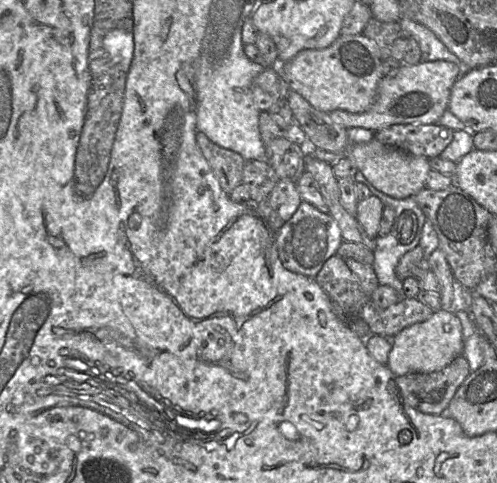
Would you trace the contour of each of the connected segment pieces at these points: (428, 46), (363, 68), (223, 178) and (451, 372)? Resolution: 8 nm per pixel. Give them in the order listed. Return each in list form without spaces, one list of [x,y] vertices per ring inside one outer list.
[[[402,17],[399,24],[404,35],[410,35],[418,42],[422,52],[422,61],[445,60],[452,62],[459,67],[460,76],[471,70],[445,46],[432,30],[423,24],[406,17]]]
[[[341,35],[327,48],[305,49],[290,61],[279,64],[290,90],[300,94],[316,109],[330,113],[344,110],[362,113],[371,108],[376,98],[381,75],[380,52],[376,43],[360,35]]]
[[[197,131],[196,141],[222,189],[230,194],[242,183],[246,160],[240,154],[215,144],[202,132]]]
[[[459,355],[441,370],[432,373],[410,373],[396,376],[395,382],[400,395],[411,407],[425,414],[443,415],[458,387],[470,373],[467,359],[463,355]]]

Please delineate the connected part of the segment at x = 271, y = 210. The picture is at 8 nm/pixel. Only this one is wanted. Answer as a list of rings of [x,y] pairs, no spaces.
[[[283,179],[266,198],[253,205],[271,230],[276,232],[293,216],[301,201],[296,181]]]

